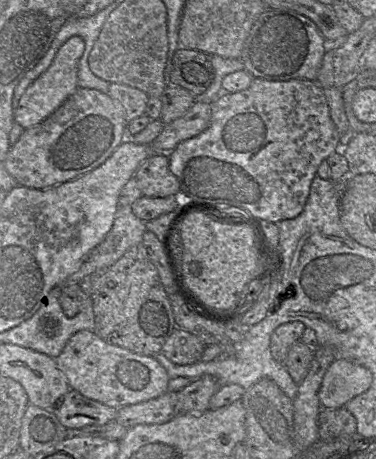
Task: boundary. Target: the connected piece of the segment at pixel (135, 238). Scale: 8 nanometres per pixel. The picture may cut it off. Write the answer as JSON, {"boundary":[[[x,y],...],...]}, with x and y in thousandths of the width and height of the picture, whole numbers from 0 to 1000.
{"boundary":[[[346,447],[316,449],[301,492],[258,536],[258,590],[277,590],[351,540],[370,538],[388,503],[388,484],[364,475]]]}

